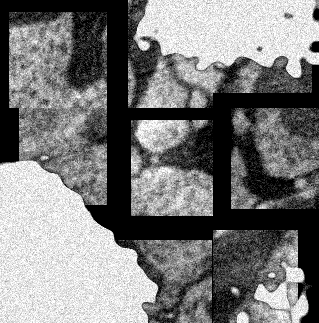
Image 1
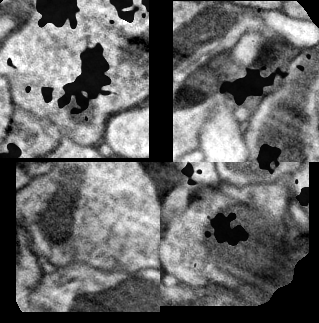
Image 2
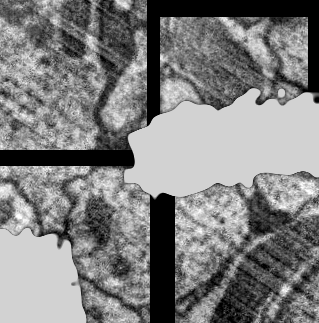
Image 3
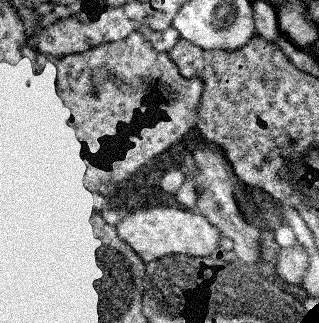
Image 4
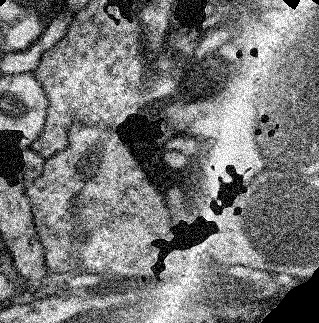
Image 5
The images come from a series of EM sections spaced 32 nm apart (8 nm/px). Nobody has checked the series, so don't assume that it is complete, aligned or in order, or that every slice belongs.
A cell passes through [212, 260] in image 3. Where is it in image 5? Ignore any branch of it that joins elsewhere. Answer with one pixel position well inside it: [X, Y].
[97, 183]

